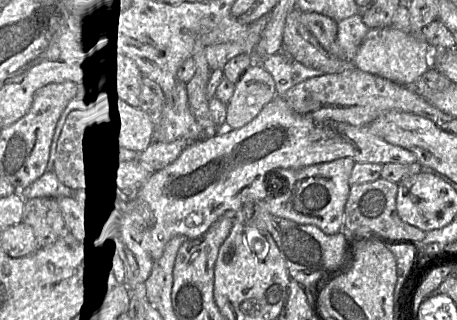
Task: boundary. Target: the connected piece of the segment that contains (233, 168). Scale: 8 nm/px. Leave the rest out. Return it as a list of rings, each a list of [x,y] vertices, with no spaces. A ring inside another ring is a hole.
[[[277,96],[244,127],[230,132],[218,132],[213,137],[192,142],[174,163],[150,175],[135,205],[134,226],[128,226],[123,232],[126,250],[130,252],[138,266],[137,276],[132,280],[132,285],[145,285],[154,263],[162,256],[167,243],[173,237],[197,239],[227,211],[237,210],[244,204],[254,204],[281,193],[285,187],[284,182],[282,181],[276,188],[269,179],[269,173],[276,169],[301,169],[340,158],[350,158],[355,163],[381,165],[418,162],[413,152],[386,142],[371,132],[368,125],[352,126],[334,121],[316,122],[310,117],[294,112],[282,97]]]

